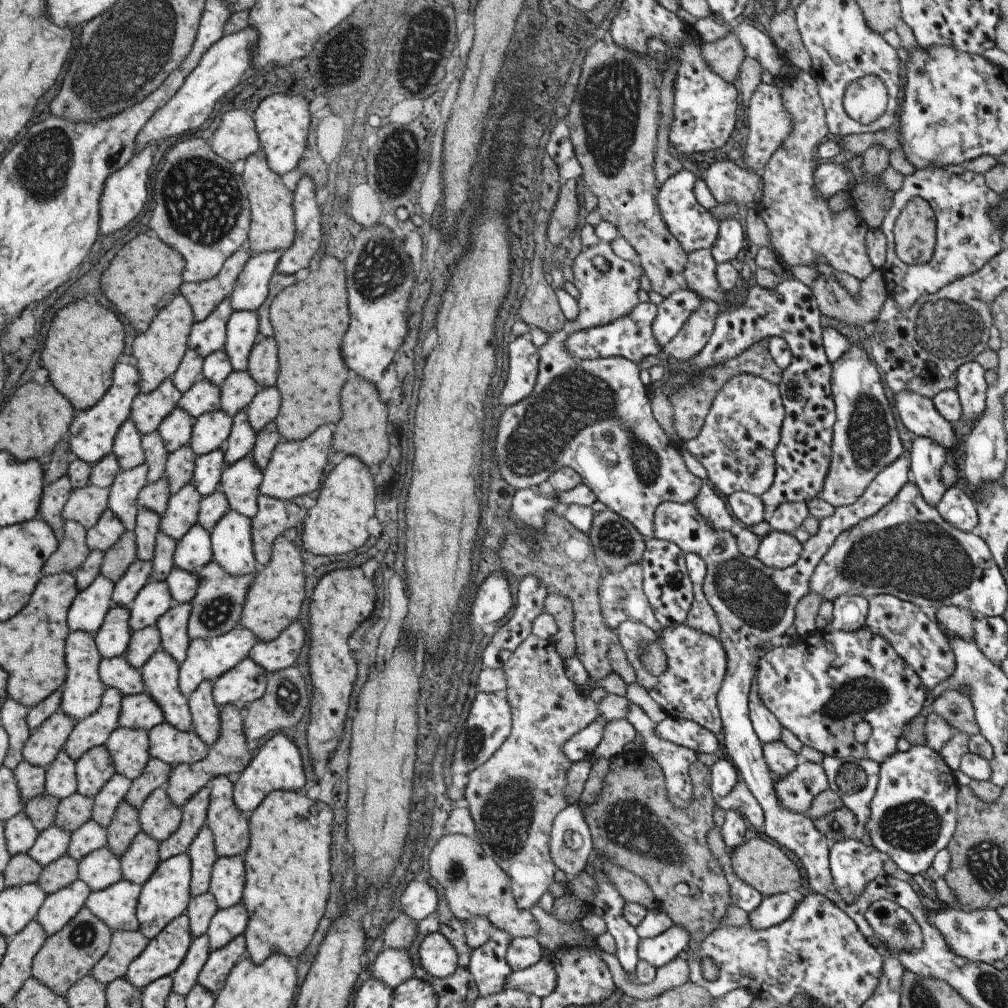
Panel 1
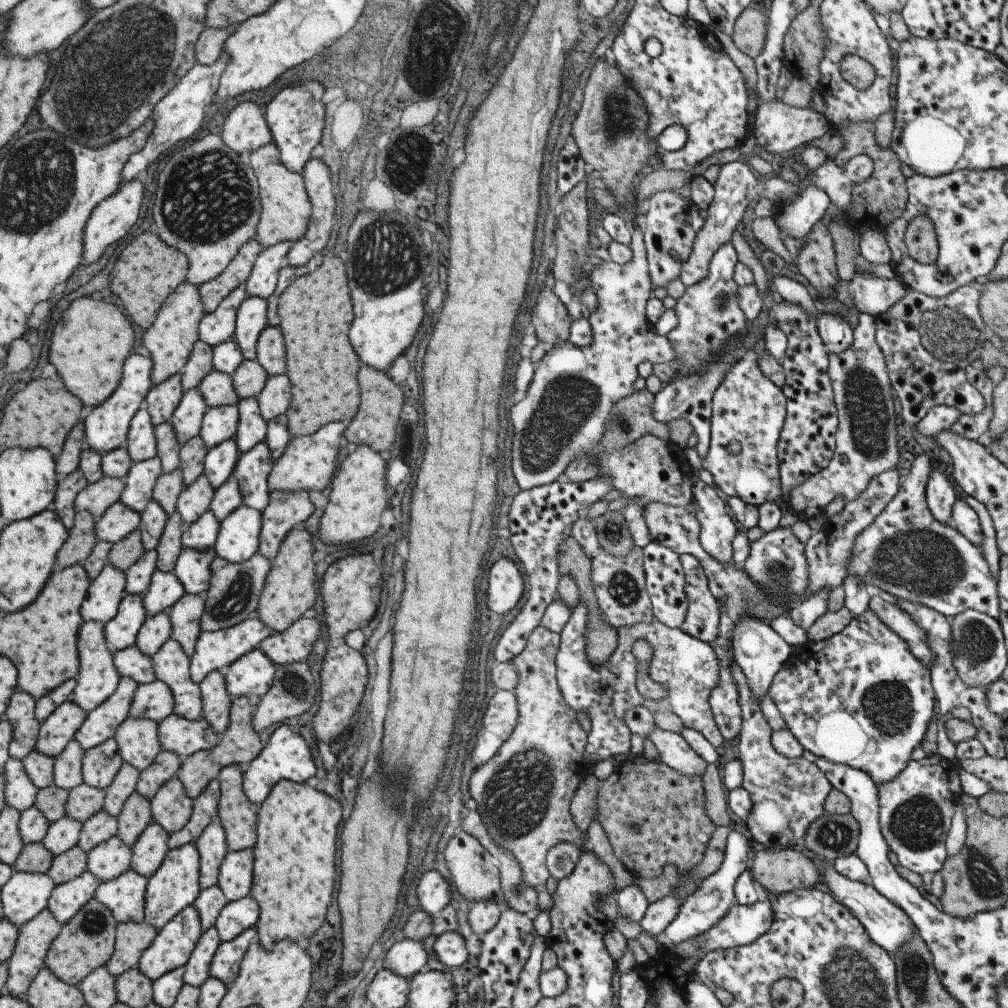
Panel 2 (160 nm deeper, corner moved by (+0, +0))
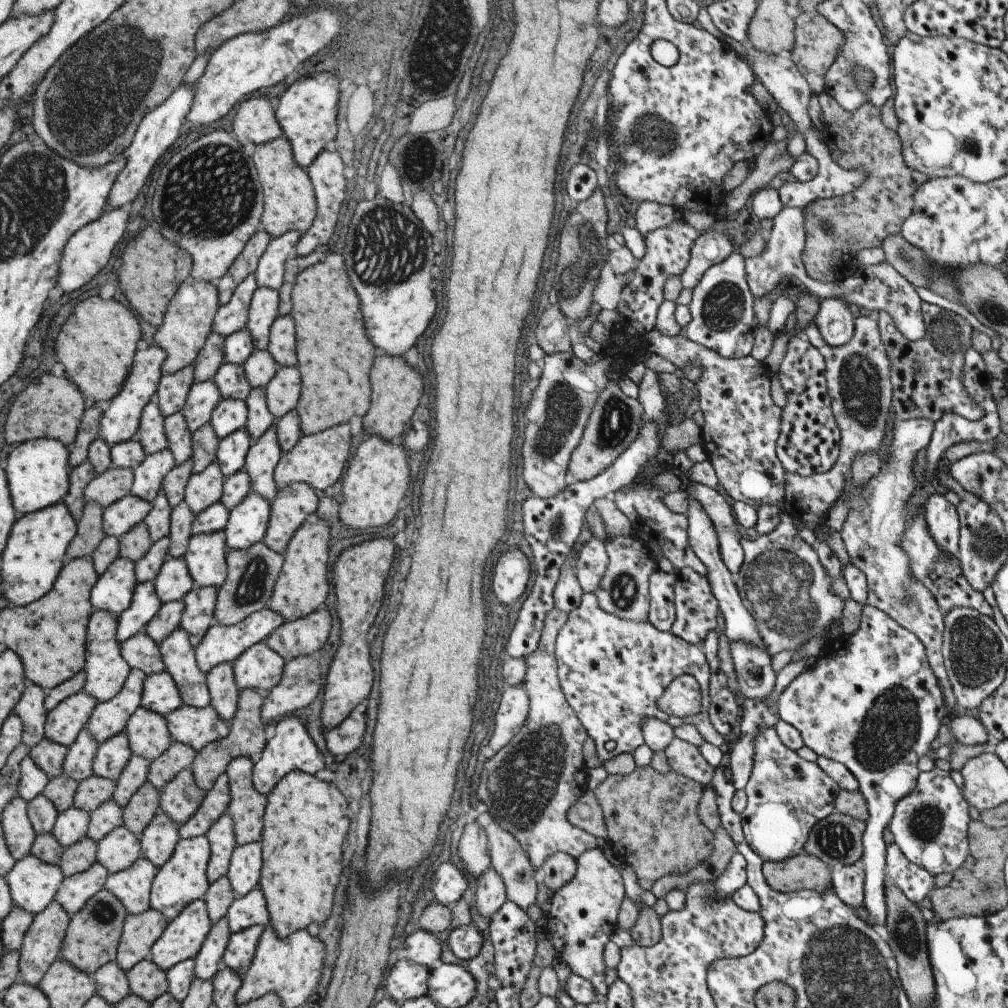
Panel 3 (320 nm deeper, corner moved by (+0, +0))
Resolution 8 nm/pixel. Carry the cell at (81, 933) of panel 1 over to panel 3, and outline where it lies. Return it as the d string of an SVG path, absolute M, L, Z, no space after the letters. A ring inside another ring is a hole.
M99 890L90 900L70 917L63 941L59 946L58 958L72 964L77 970L91 976L100 966L114 961L122 925L127 914L121 902L105 890Z

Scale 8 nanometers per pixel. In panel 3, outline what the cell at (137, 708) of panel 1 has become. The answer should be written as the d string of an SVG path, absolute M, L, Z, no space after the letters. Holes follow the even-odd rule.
M165 671L146 676L141 688L139 707L163 718L182 706L173 678Z

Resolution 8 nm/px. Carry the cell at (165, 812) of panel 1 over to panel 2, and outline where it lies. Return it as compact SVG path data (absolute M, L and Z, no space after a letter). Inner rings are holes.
M171 777L149 800L152 821L169 834L178 831L190 817L192 800L186 795L181 781Z

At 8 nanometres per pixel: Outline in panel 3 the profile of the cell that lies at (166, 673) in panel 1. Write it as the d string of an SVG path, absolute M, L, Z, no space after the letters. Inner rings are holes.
M177 628L158 644L164 671L173 678L183 706L203 708L209 705L205 675L197 668L194 648L189 644L187 632Z

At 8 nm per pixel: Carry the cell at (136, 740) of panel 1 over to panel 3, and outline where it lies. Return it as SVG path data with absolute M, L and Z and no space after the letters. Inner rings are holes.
M141 707L129 716L123 734L127 738L129 752L150 762L163 754L171 743L165 719Z

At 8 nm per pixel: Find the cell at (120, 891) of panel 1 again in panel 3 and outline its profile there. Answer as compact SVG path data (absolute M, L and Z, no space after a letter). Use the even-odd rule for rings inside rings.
M140 856L129 868L108 874L102 889L121 902L127 915L143 914L149 909L150 887L157 870Z

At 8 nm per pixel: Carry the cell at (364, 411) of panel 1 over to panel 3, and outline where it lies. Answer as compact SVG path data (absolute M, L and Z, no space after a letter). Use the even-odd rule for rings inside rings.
M375 356L373 368L369 374L371 382L371 406L363 418L365 434L368 436L377 436L385 442L390 442L393 436L399 436L405 422L411 418L413 410L417 408L421 390L423 390L423 378L417 370L409 368L401 358L397 356Z

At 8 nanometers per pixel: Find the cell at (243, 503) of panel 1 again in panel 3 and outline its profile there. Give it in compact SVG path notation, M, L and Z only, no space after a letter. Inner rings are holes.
M273 425L263 432L259 440L251 442L245 454L243 472L249 478L250 491L269 503L277 495L278 489L273 484L273 470L281 456Z

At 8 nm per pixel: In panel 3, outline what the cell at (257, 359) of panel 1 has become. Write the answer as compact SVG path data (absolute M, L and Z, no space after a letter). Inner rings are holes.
M289 314L276 317L269 326L266 350L278 367L285 368L295 364L293 330L293 320Z

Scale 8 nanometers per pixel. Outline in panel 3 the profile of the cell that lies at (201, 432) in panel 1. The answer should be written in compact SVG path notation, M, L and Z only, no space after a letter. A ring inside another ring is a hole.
M223 400L213 408L208 421L211 430L215 432L215 436L221 440L231 434L241 430L245 425L247 410L244 400Z

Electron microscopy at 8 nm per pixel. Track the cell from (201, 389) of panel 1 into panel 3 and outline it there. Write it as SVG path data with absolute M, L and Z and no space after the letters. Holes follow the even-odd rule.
M222 363L217 368L217 372L213 374L211 382L215 384L215 388L223 400L244 400L250 392L243 368L235 366L235 364Z

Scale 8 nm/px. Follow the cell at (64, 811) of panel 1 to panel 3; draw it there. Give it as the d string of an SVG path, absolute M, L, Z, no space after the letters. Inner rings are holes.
M90 775L77 784L71 807L83 810L89 815L97 806L110 799L115 790L115 782Z

